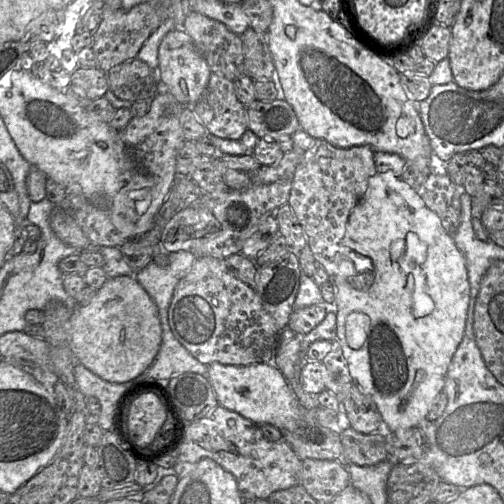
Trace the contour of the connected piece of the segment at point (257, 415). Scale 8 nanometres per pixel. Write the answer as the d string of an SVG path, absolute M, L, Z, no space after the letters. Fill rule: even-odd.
M214 362L208 365L207 377L220 406L242 415L256 425L271 424L284 429L292 428L302 418L312 418L338 434L342 432L338 426L338 413L323 406L311 410L304 408L273 363L236 366Z

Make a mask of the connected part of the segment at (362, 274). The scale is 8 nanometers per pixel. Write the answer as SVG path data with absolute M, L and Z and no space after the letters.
M314 139L313 144L302 153L302 160L294 174L287 203L299 220L305 237L318 266L325 269L333 283L348 282L357 290L366 290L372 284L373 265L371 259L342 244L349 214L363 196L369 179L377 171L374 163L375 151L369 146L339 148L323 139Z

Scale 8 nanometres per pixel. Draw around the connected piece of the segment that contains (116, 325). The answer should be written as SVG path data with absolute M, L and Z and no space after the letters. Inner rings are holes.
M117 276L108 277L106 282L98 289L96 296L93 300L84 306L76 306L72 311L72 316L70 320L70 349L74 355L75 361L85 368L90 370L92 373L100 377L101 379L110 383L125 383L133 380L140 374L144 373L153 363L161 344L161 327L158 316L157 308L147 294L147 292L142 288L142 286L135 280L133 276Z

